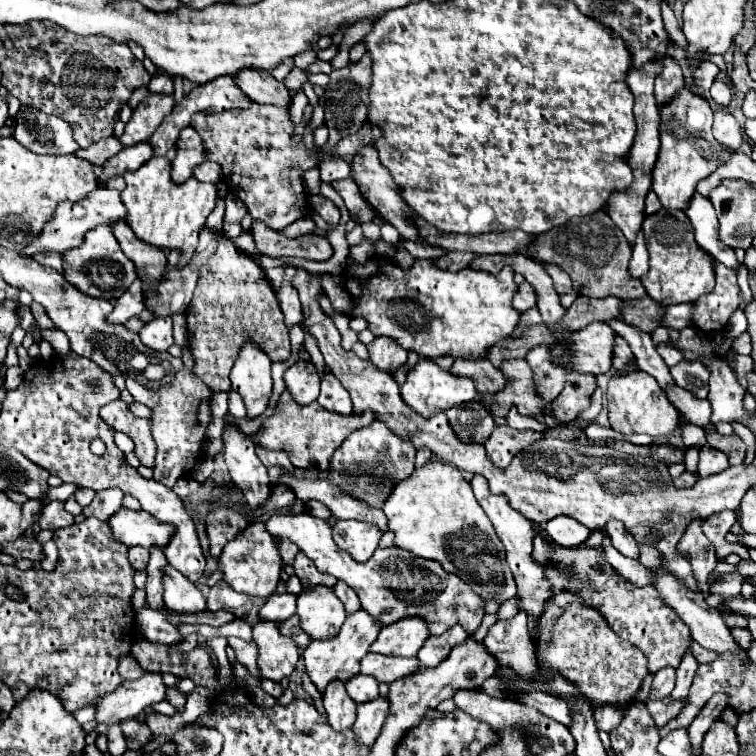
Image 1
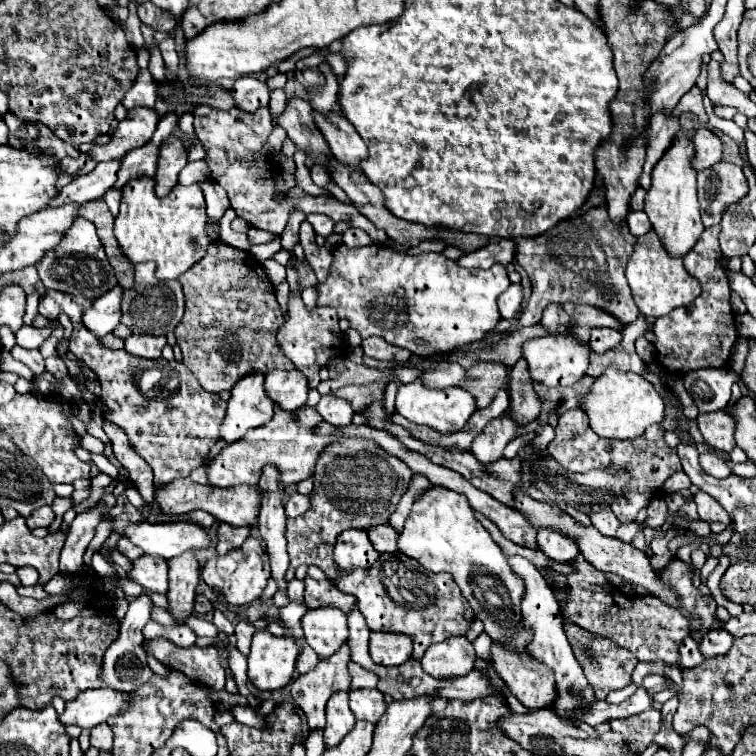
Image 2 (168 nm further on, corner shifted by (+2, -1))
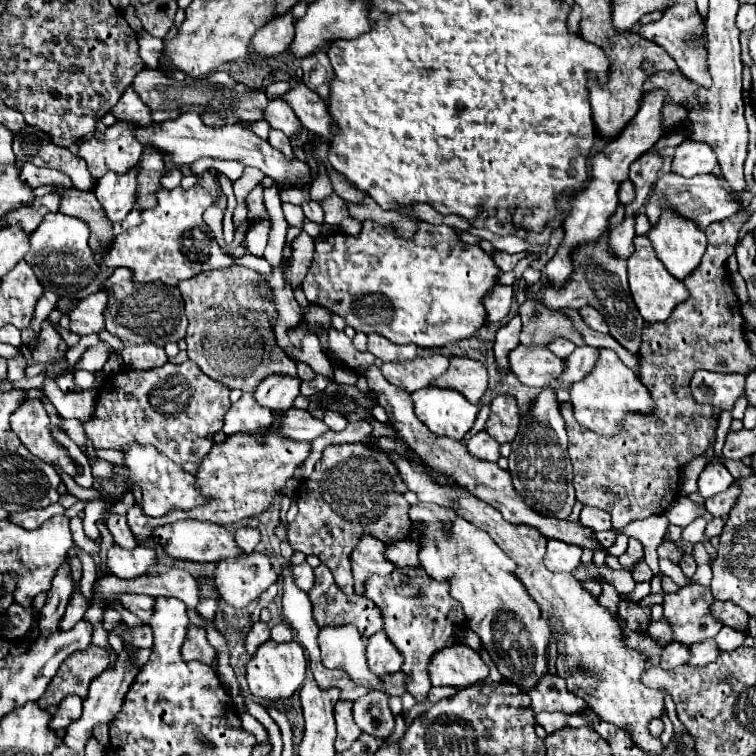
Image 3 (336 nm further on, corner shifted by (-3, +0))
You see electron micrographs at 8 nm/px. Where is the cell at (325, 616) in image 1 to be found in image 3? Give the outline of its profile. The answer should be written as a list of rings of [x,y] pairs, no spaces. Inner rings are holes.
[[[353,625],[325,627],[319,631],[319,649],[323,665],[329,669],[343,669],[349,677],[369,689],[381,689],[381,681],[367,667],[365,643]]]

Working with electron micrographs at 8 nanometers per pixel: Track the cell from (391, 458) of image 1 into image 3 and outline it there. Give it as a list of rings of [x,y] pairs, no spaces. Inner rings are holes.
[[[345,443],[345,445],[329,445],[323,451],[323,457],[317,461],[315,471],[309,479],[305,479],[299,487],[299,513],[295,521],[289,525],[289,545],[293,551],[301,551],[305,555],[315,555],[327,565],[335,577],[335,583],[345,595],[353,593],[353,575],[349,553],[357,545],[361,535],[371,535],[381,539],[383,543],[401,541],[409,537],[411,521],[409,521],[409,503],[405,501],[405,491],[409,487],[401,481],[397,467],[389,461],[385,453],[379,449],[369,449],[367,443]]]

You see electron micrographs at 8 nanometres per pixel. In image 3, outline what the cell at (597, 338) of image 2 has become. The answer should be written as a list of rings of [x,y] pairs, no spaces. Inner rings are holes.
[[[583,307],[579,309],[579,315],[583,317],[583,321],[593,329],[593,331],[599,331],[599,333],[609,333],[609,327],[605,323],[605,319],[601,317],[599,311],[595,311],[593,307]]]

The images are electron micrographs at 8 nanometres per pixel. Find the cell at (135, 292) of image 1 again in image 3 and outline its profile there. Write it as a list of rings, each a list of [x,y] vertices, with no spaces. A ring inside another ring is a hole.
[[[105,289],[81,299],[69,315],[71,331],[77,335],[101,333],[105,329],[105,315],[103,313],[105,313],[107,299],[109,299],[109,293]]]

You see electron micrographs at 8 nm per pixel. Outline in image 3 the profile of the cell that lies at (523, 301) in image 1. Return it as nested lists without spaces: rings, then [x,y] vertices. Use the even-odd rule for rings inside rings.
[[[497,285],[491,295],[485,297],[483,305],[487,309],[487,321],[503,321],[509,313],[513,301],[513,287],[511,285]]]

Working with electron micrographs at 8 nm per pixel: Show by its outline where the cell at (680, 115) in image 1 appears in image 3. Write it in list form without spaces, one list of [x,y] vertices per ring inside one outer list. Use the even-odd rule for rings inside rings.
[[[665,207],[661,209],[661,217],[651,227],[647,237],[651,239],[653,249],[657,251],[657,257],[663,261],[663,265],[669,269],[669,273],[677,279],[685,279],[699,265],[699,261],[705,253],[705,247],[707,247],[705,233],[701,229],[697,229],[697,225],[693,225],[693,221],[685,221],[685,217],[677,217],[677,213],[673,213],[673,209],[665,209]]]

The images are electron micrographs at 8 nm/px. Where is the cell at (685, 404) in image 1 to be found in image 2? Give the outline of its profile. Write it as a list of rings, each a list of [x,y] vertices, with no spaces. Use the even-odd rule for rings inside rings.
[[[720,410],[712,414],[700,414],[696,422],[700,426],[700,432],[706,444],[710,444],[720,452],[732,452],[732,448],[736,446],[736,440],[734,440],[736,424],[726,412]]]

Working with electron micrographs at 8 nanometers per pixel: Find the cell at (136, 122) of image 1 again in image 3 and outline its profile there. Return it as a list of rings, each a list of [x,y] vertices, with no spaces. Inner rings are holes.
[[[119,121],[105,131],[105,139],[97,141],[89,137],[79,145],[79,157],[87,161],[89,173],[101,177],[107,171],[125,173],[139,163],[143,145],[137,141],[137,123]]]

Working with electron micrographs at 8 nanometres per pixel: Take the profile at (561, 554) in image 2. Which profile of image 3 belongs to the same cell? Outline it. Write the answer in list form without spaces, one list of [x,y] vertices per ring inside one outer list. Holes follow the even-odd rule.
[[[549,539],[547,541],[547,557],[545,557],[545,565],[549,571],[559,573],[559,571],[573,571],[579,565],[581,559],[581,549],[577,549],[577,545],[567,545],[563,541],[557,539]]]

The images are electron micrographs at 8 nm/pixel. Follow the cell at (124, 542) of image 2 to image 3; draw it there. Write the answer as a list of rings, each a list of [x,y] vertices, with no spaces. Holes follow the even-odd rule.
[[[117,515],[109,517],[107,519],[107,529],[111,531],[111,535],[113,535],[113,539],[115,539],[115,543],[119,547],[123,547],[123,549],[135,549],[139,545],[137,539],[135,539],[135,535],[129,529],[125,517],[117,517]]]

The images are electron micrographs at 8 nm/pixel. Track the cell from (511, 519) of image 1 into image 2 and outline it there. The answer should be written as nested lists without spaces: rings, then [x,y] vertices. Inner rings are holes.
[[[508,556],[508,562],[512,566],[512,570],[516,570],[516,574],[520,574],[520,578],[524,578],[524,584],[526,584],[526,594],[524,594],[524,602],[522,602],[522,612],[524,612],[524,626],[532,628],[534,630],[534,640],[528,644],[528,654],[540,662],[544,662],[548,668],[554,670],[556,674],[556,686],[558,686],[558,700],[554,702],[552,710],[562,718],[562,720],[568,720],[572,724],[578,726],[578,720],[570,718],[572,710],[576,706],[586,706],[588,702],[594,700],[594,690],[590,688],[584,672],[582,672],[582,666],[580,662],[576,660],[574,652],[572,652],[572,646],[566,638],[566,632],[564,632],[564,620],[560,618],[560,610],[556,606],[556,598],[554,598],[554,592],[552,588],[548,586],[548,582],[542,578],[540,570],[526,558],[522,556]],[[568,688],[574,688],[574,692],[582,692],[582,700],[576,696],[576,694],[570,694]]]

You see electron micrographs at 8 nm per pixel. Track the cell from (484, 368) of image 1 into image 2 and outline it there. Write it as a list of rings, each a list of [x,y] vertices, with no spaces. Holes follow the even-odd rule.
[[[440,362],[436,368],[422,372],[422,384],[428,388],[450,388],[464,380],[464,368],[458,362]]]

